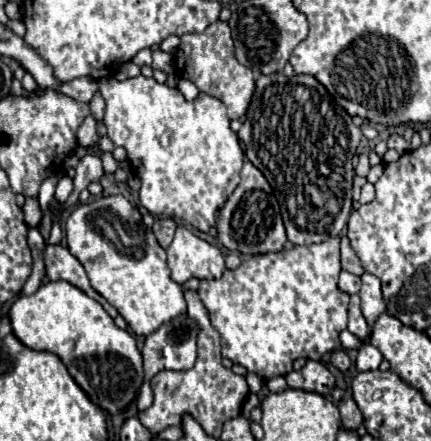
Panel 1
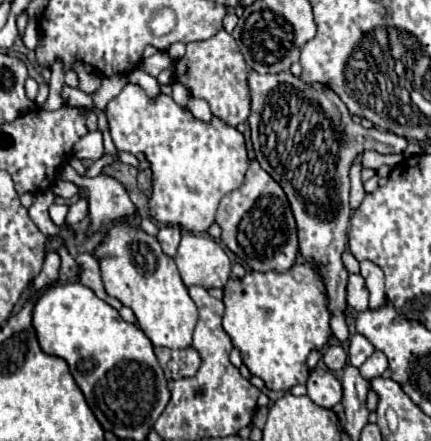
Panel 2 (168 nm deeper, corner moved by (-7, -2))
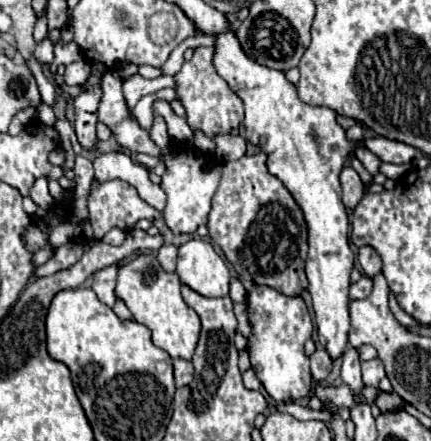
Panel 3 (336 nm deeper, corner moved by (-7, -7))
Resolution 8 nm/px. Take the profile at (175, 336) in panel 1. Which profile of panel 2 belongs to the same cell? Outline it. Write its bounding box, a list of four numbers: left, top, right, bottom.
[155,346,201,380]

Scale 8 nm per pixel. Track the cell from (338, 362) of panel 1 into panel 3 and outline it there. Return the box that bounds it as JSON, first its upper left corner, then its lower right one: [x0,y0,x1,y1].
[309,349,333,381]

